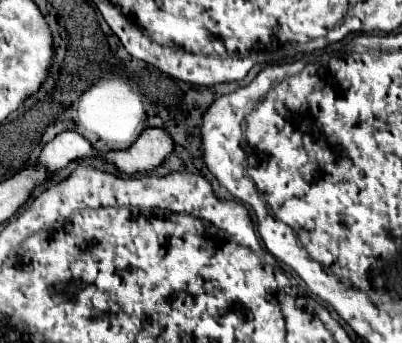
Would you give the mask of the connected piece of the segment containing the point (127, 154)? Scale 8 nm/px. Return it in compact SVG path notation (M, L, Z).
M145 129L133 147L127 151L109 151L103 155L103 159L115 163L119 171L133 175L157 167L171 151L173 141L163 129Z

